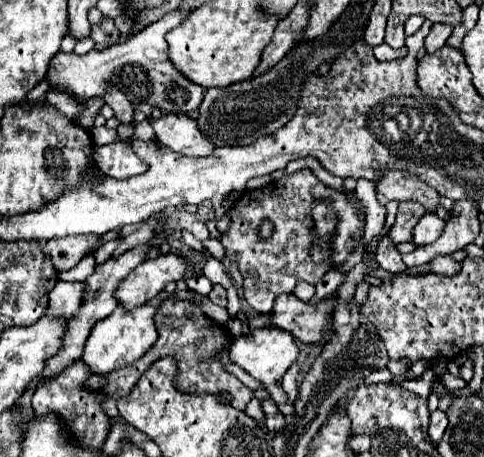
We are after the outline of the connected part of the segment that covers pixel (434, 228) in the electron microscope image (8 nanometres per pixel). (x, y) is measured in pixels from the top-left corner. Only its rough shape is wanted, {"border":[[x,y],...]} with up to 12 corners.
{"border":[[426,213],[414,227],[418,247],[434,243],[442,235],[444,221]]}

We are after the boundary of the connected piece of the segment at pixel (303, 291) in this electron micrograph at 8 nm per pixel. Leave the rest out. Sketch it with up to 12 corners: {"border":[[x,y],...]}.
{"border":[[298,283],[294,295],[302,301],[310,301],[316,287],[310,283]]}

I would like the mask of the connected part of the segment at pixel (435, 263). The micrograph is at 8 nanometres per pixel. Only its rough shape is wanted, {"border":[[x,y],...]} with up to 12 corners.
{"border":[[438,255],[430,267],[440,275],[454,275],[460,263],[452,257]]}

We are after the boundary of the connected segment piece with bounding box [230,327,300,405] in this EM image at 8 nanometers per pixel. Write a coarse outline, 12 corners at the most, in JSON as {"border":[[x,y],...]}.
{"border":[[258,327],[232,341],[232,363],[262,381],[278,405],[278,379],[298,359],[288,331]]}

